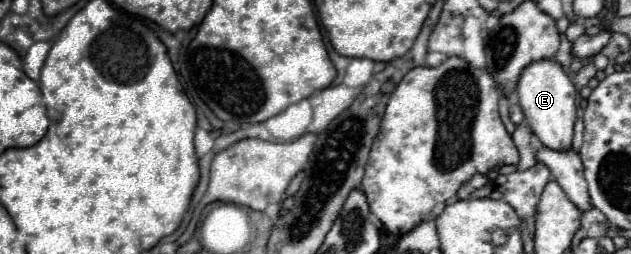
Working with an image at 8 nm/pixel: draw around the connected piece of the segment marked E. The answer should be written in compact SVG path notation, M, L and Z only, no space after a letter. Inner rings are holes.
M544 58L528 64L520 74L516 98L532 132L544 146L552 150L568 150L572 146L572 132L576 122L576 88L560 62L554 58Z

